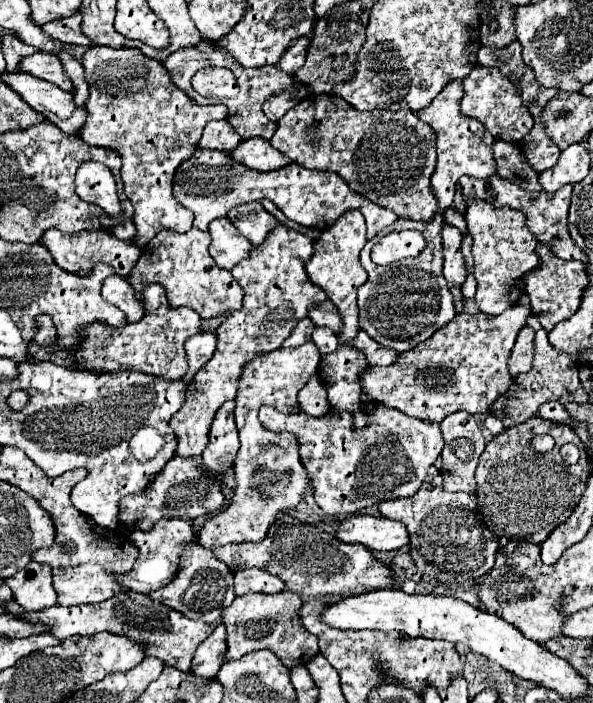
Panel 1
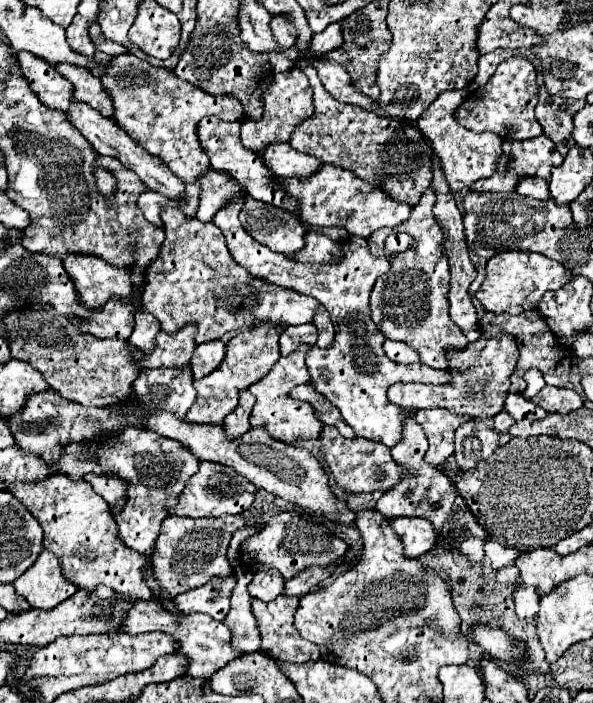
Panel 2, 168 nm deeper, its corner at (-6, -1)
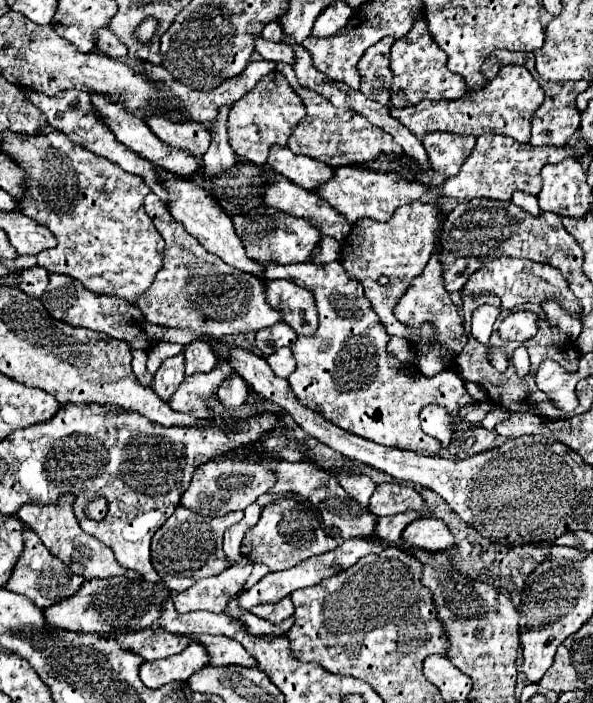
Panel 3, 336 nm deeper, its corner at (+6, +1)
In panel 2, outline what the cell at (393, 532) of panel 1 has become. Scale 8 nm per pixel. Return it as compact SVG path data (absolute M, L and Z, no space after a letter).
M398 517L398 519L392 519L390 525L402 539L406 555L412 559L422 557L436 547L436 529L426 519Z

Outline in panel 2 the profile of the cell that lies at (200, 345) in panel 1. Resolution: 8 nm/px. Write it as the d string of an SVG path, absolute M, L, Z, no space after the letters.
M222 341L200 343L194 349L194 355L190 359L190 369L194 373L194 379L200 379L200 377L212 373L216 367L220 367L224 355L226 355L226 345Z

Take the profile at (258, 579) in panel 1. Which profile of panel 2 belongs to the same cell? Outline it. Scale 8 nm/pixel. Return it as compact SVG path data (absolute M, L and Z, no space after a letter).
M258 571L248 585L248 593L262 601L276 599L284 589L284 579L278 571Z

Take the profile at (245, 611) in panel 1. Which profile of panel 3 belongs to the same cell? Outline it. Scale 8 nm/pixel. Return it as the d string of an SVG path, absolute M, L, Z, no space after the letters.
M286 597L286 599L278 601L278 603L256 605L256 607L252 607L250 611L252 611L256 617L260 617L260 619L266 619L266 621L270 621L270 623L274 623L274 625L280 625L282 621L286 621L288 617L292 617L294 605L292 605L290 597Z

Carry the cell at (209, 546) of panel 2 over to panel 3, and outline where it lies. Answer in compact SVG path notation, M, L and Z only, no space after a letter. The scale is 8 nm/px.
M176 507L172 517L168 517L168 521L152 537L152 565L166 587L172 591L186 591L198 579L222 573L228 567L222 551L222 535L230 525L238 523L242 515L242 511L236 511L212 519L190 509Z

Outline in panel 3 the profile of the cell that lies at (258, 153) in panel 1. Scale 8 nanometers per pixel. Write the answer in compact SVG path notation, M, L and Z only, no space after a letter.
M280 145L270 147L266 165L308 191L314 191L316 185L320 185L320 181L328 181L328 177L332 175L330 165L324 165L306 155L296 155L288 147Z

